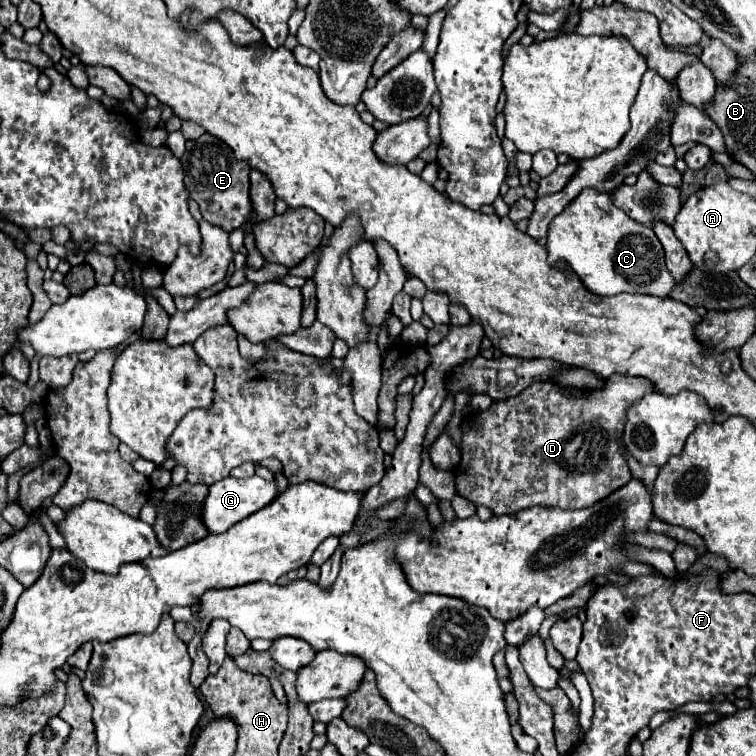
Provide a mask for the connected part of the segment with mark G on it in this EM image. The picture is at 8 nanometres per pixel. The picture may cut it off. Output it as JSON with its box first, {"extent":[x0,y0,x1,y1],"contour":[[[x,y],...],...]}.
{"extent":[202,475,278,533],"contour":[[[252,475],[248,479],[234,479],[234,477],[220,479],[218,483],[210,485],[210,493],[204,501],[202,521],[210,533],[224,533],[234,523],[246,519],[248,515],[252,515],[252,513],[260,511],[262,507],[266,507],[268,503],[272,503],[276,499],[276,495],[278,495],[276,481],[266,481],[258,475]]]}

